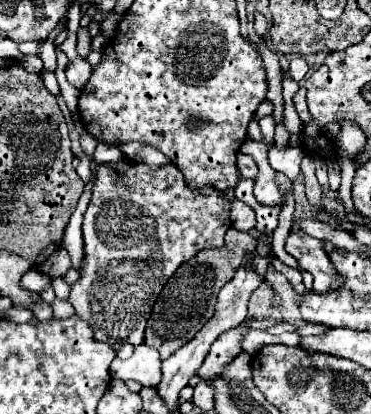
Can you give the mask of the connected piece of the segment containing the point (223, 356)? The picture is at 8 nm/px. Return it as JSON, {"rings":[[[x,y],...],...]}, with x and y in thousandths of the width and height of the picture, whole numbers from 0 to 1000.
{"rings":[[[660,771],[650,785],[639,785],[639,795],[617,795],[617,804],[601,804],[574,833],[569,848],[558,857],[558,867],[547,872],[547,882],[536,886],[531,906],[553,911],[553,915],[574,915],[585,911],[585,901],[601,891],[601,882],[612,882],[617,872],[633,867],[633,857],[644,857],[650,829],[660,819],[660,809],[677,800],[677,775]]]}

